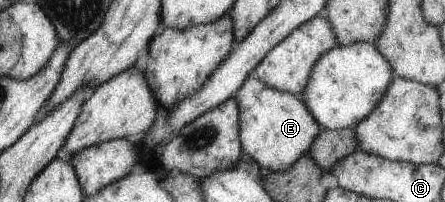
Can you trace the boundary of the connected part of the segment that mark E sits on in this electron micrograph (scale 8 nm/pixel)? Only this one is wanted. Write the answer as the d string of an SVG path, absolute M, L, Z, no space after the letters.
M253 76L244 81L234 98L237 100L240 109L239 131L242 151L251 156L251 159L260 165L263 172L287 171L301 156L309 155L313 140L321 131L321 127L301 98L289 92L270 88Z

